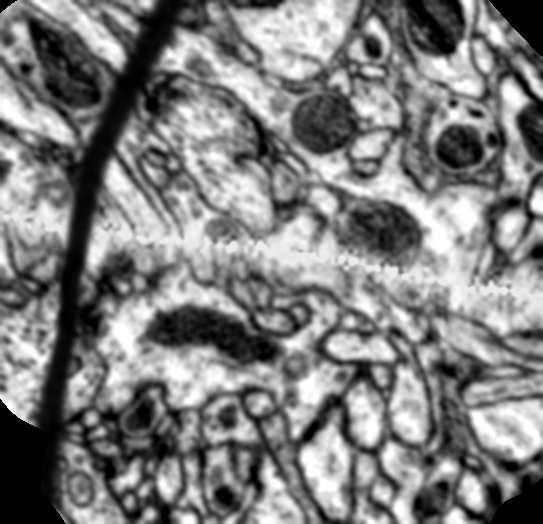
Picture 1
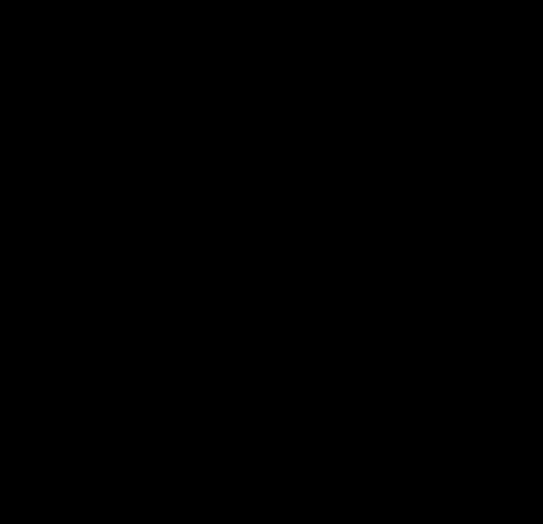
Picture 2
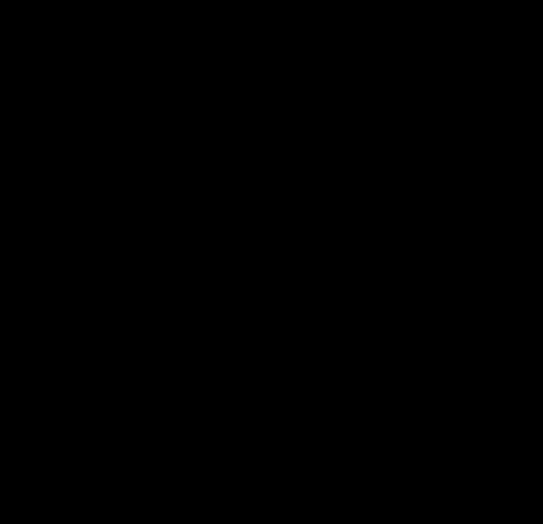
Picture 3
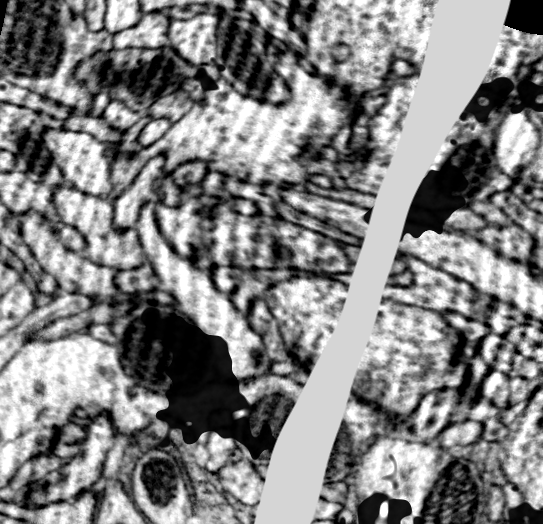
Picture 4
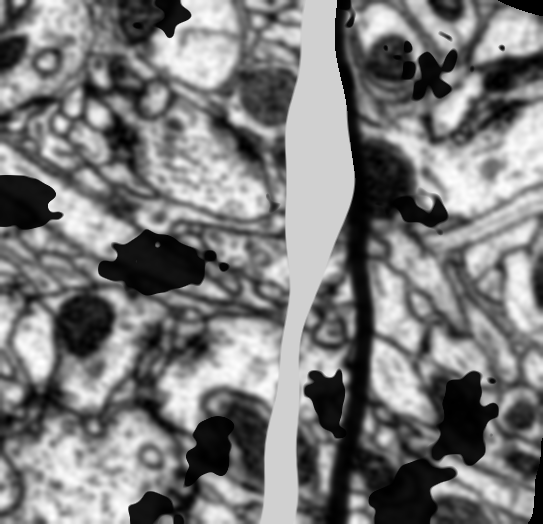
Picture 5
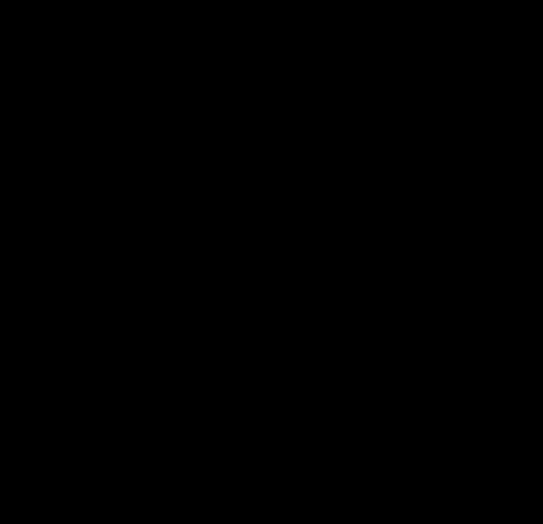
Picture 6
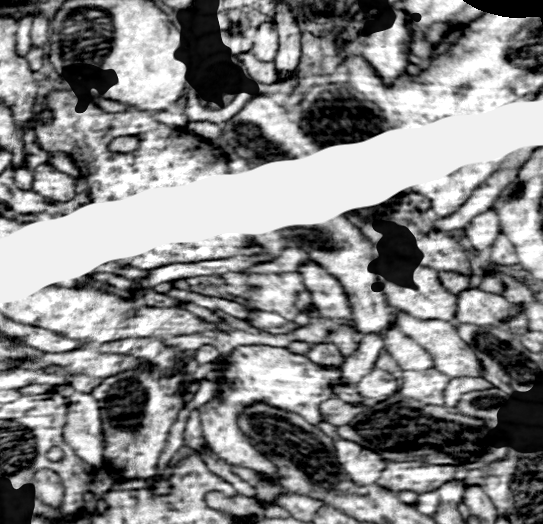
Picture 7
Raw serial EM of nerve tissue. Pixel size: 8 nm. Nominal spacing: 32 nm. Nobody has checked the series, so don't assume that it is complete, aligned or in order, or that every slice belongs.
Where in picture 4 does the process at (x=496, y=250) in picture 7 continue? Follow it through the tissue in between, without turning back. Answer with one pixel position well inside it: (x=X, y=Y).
(x=2, y=278)

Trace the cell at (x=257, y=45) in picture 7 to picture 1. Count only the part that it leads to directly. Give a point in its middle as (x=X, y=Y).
(x=371, y=147)

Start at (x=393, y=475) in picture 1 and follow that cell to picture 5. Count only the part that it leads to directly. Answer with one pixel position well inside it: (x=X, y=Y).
(x=461, y=356)

